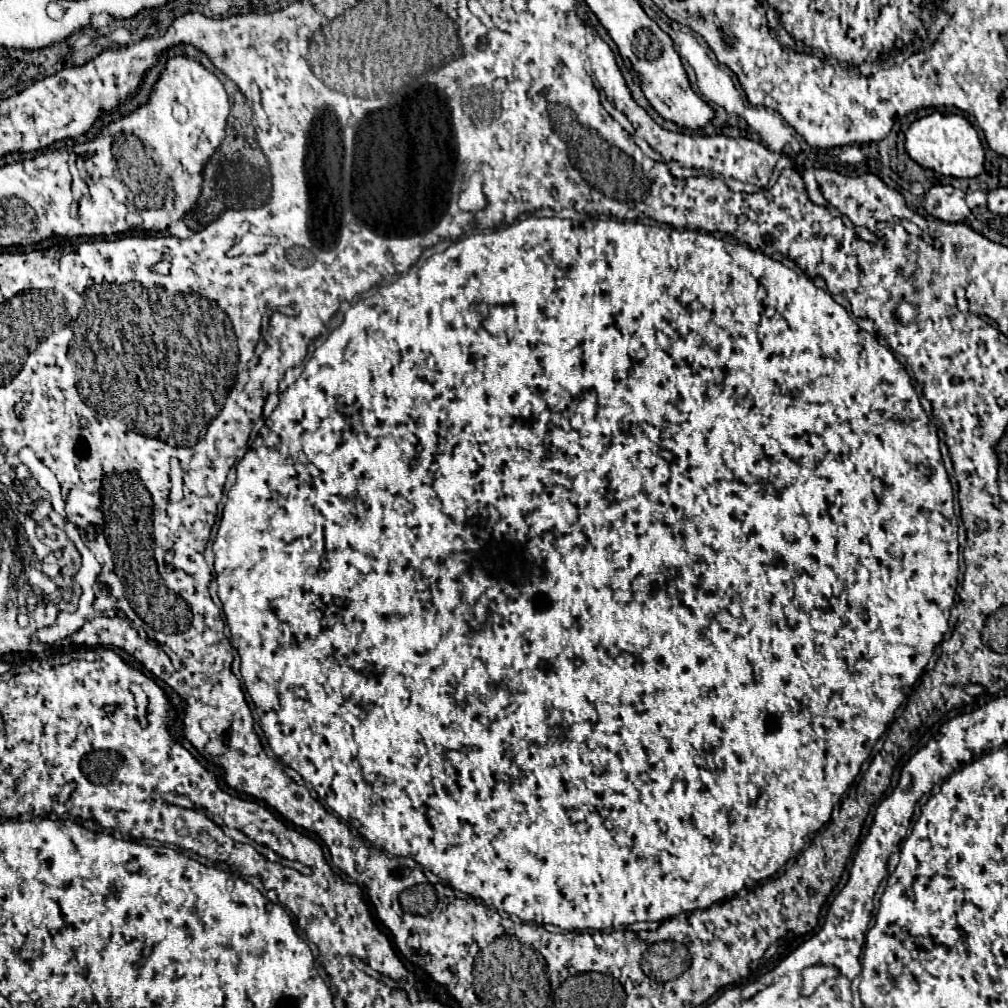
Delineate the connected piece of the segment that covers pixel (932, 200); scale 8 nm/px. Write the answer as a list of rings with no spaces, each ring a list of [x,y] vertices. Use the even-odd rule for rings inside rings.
[[[934,185],[930,191],[926,191],[924,209],[928,211],[928,215],[948,223],[964,221],[970,215],[966,195],[952,185]]]

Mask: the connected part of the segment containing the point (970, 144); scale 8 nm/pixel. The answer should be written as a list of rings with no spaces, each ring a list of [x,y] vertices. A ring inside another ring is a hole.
[[[938,111],[914,121],[906,133],[906,151],[908,155],[924,169],[932,169],[946,177],[970,179],[984,171],[984,145],[970,125],[968,119],[962,115],[940,115]]]

